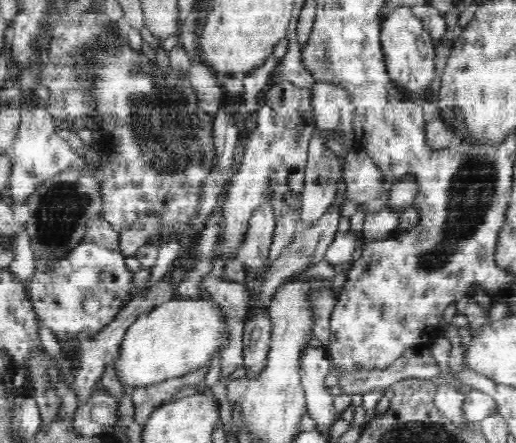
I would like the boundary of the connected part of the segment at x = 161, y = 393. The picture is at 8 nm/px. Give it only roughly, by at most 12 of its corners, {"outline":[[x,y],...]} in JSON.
{"outline":[[211,362],[185,376],[134,388],[136,422],[186,386],[203,382]]}

